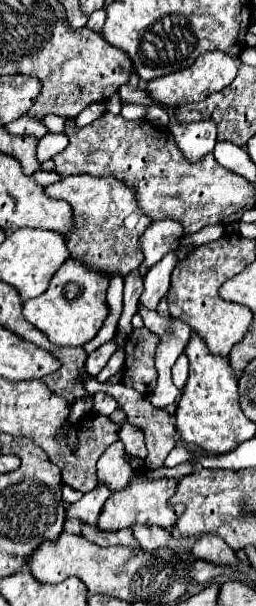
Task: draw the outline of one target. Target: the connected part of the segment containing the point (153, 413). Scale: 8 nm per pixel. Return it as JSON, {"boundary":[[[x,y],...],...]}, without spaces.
{"boundary":[[[89,378],[89,380],[83,380],[83,386],[89,394],[95,394],[95,392],[103,391],[106,394],[113,396],[119,402],[119,407],[127,414],[130,424],[135,426],[141,426],[143,428],[143,434],[145,434],[145,444],[147,444],[147,450],[149,450],[149,456],[145,458],[145,466],[149,470],[155,470],[155,468],[161,468],[167,454],[175,448],[175,444],[179,442],[179,434],[177,434],[177,428],[173,424],[173,418],[167,414],[167,410],[159,410],[155,406],[151,406],[147,396],[143,396],[136,390],[125,386],[123,383],[111,384],[100,383],[95,378]]]}

